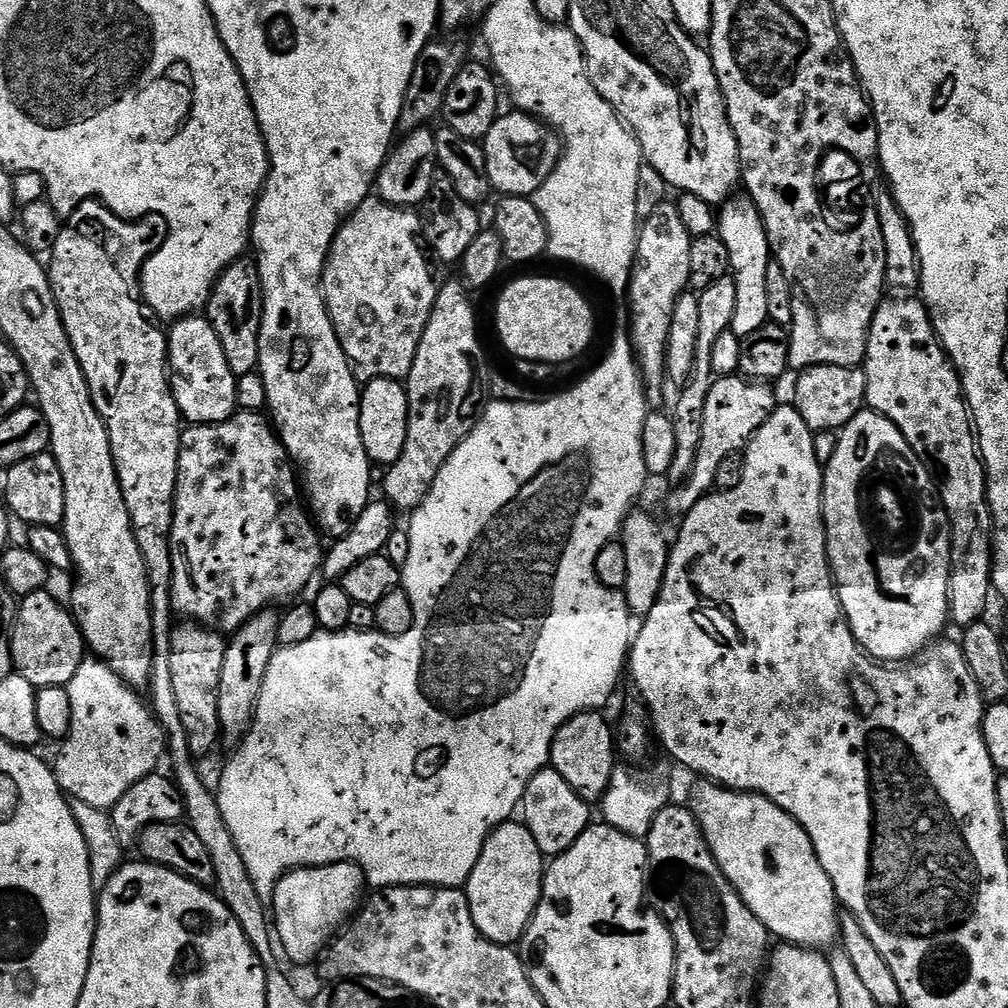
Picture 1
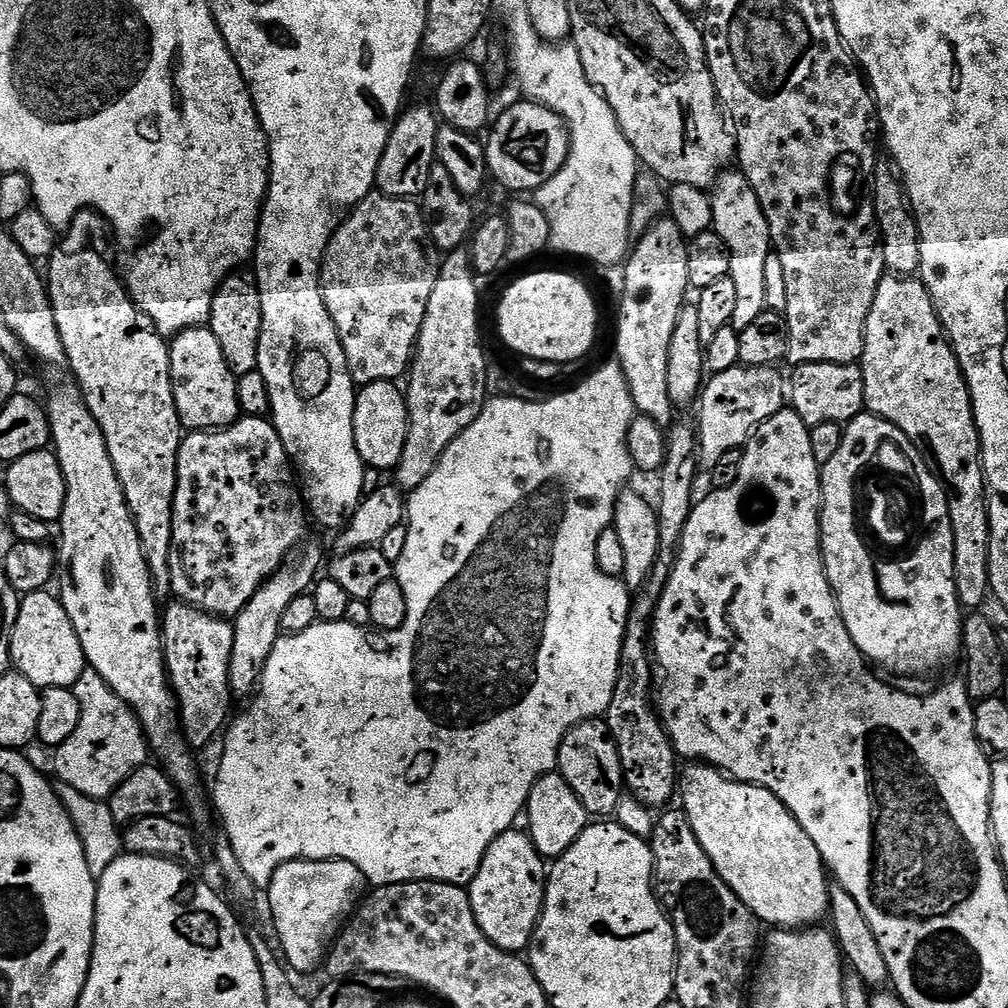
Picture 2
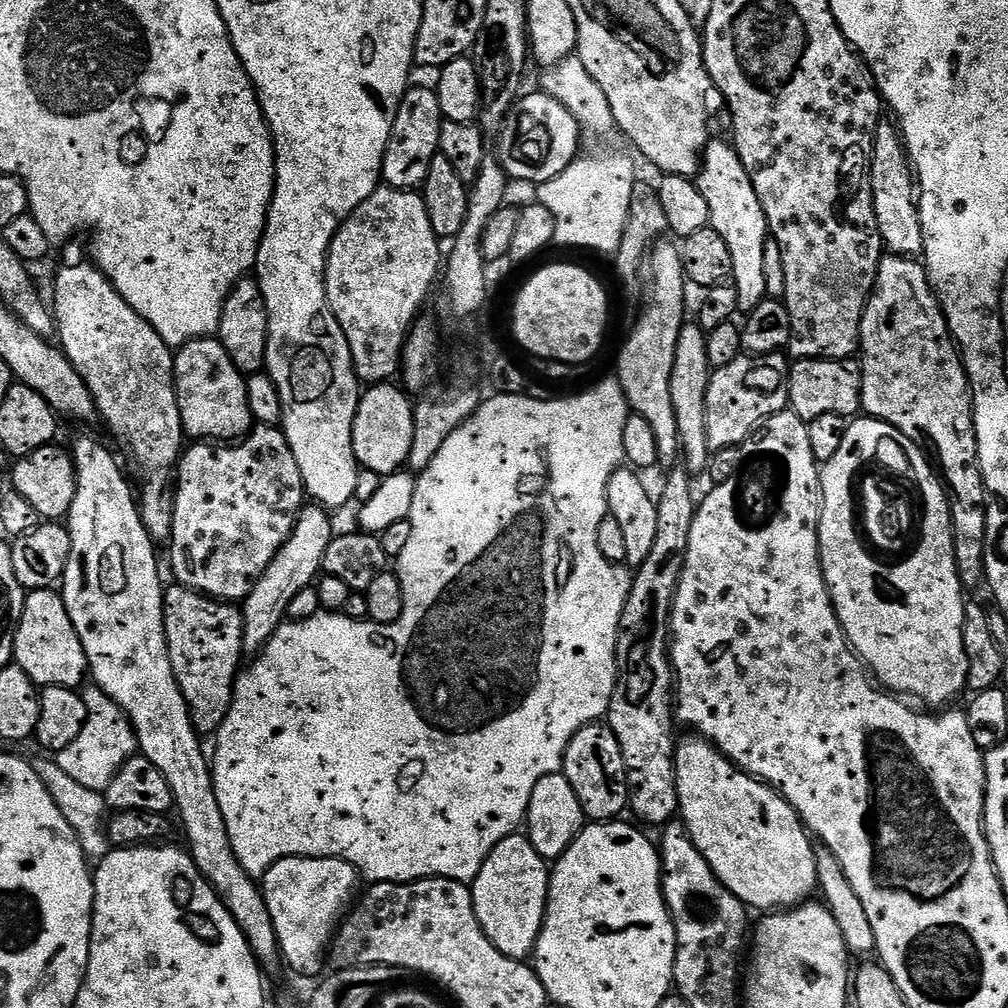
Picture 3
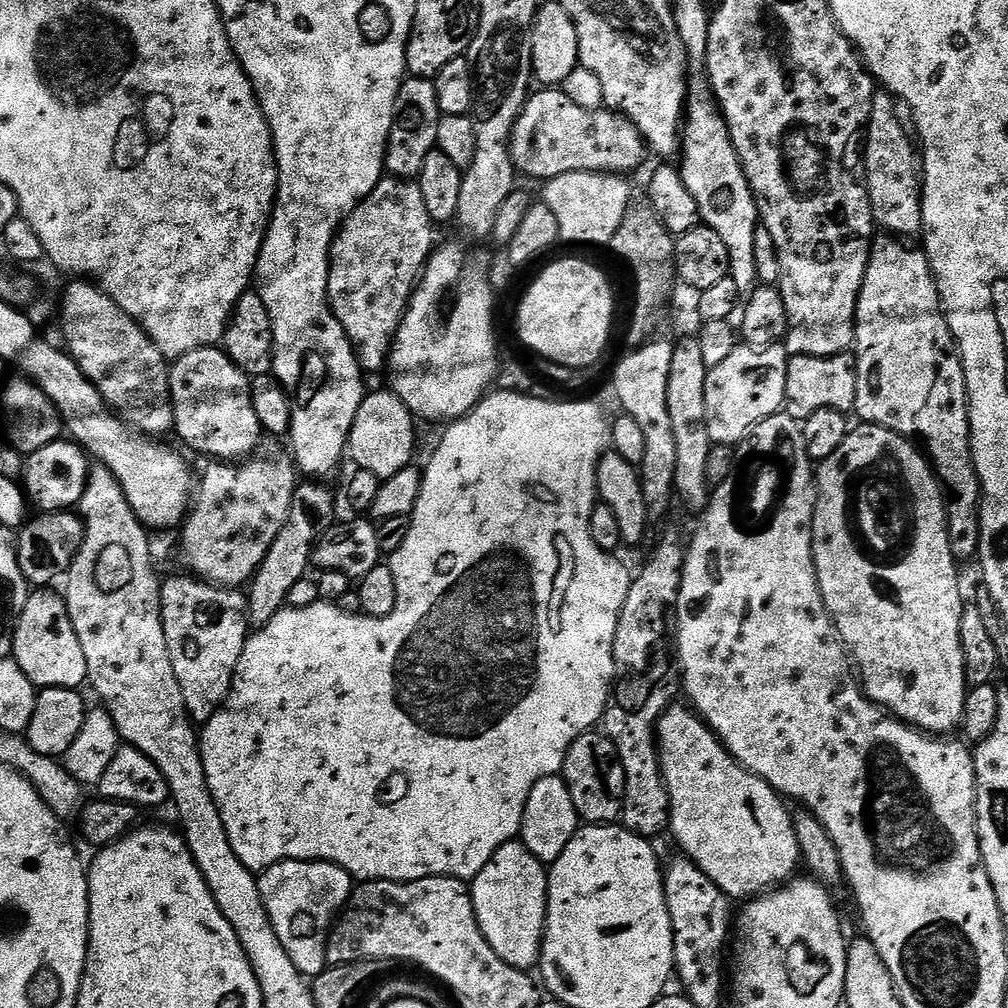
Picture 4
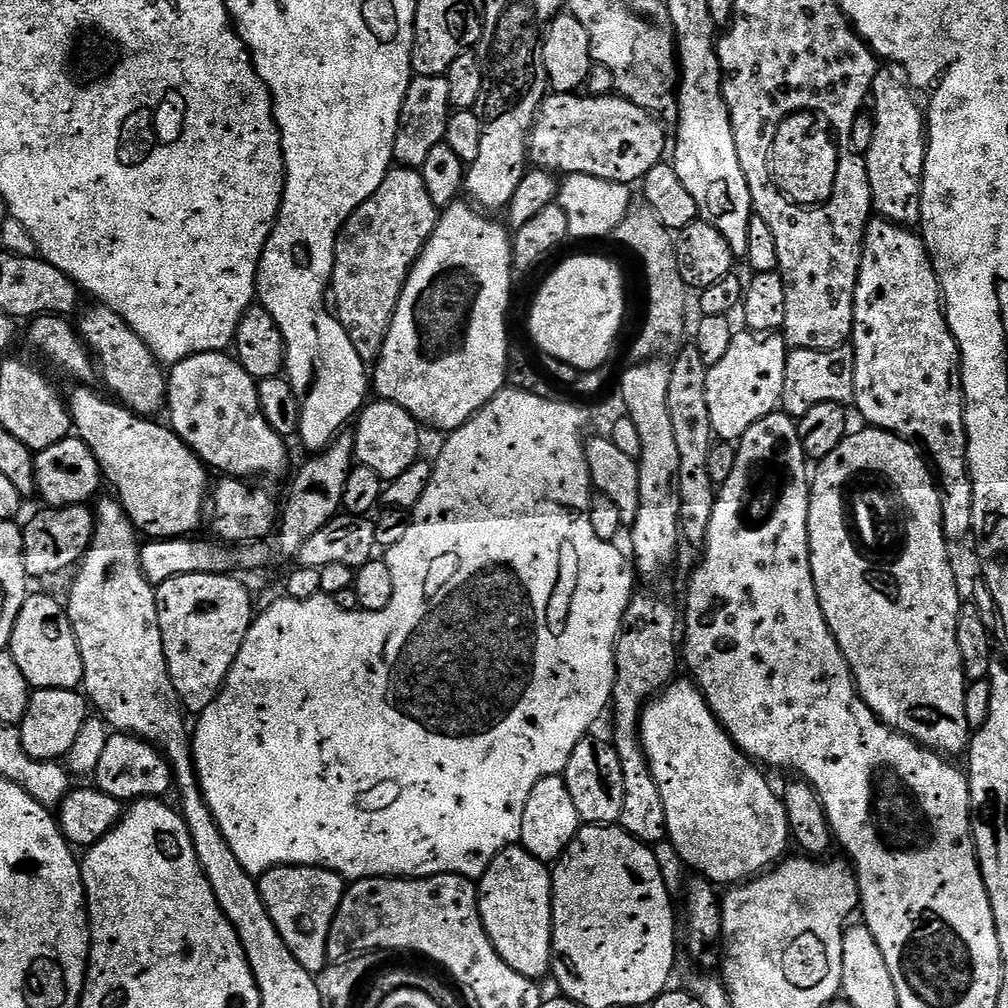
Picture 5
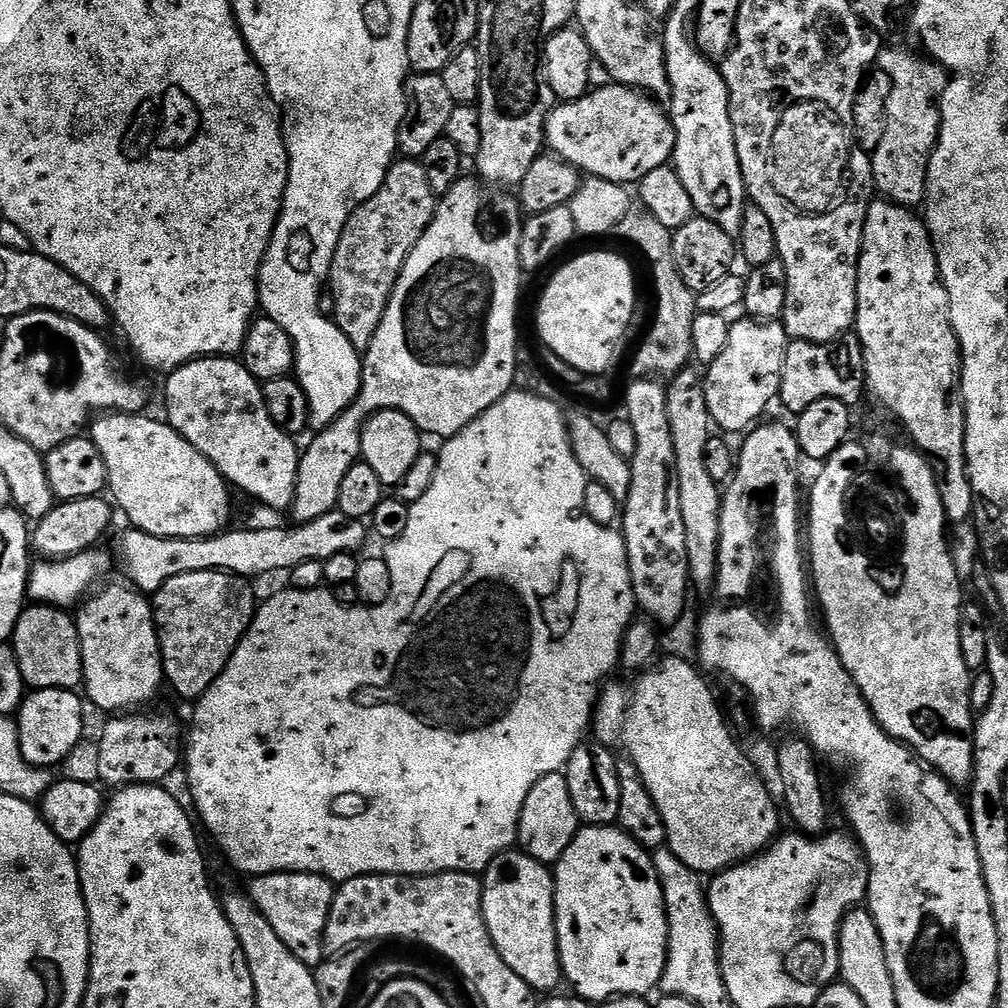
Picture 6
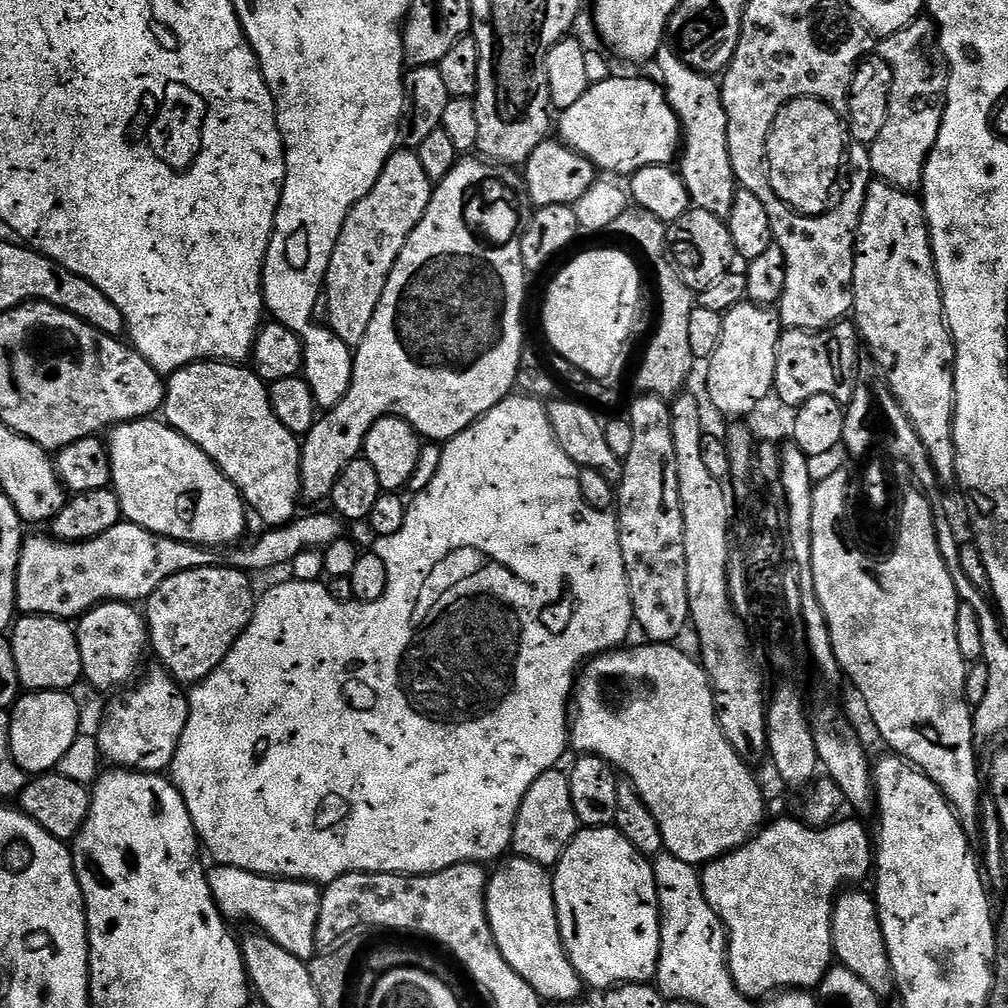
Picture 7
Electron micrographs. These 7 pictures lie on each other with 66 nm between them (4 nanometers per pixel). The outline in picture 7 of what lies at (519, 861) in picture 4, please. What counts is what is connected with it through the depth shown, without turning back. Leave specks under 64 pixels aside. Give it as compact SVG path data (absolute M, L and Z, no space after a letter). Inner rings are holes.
M515 854L501 859L498 867L500 869L496 873L493 871L488 877L488 921L498 942L498 950L502 950L502 958L506 958L506 962L510 962L510 966L514 966L514 970L518 970L518 974L522 974L522 978L530 982L530 986L534 986L541 1001L553 1000L556 1004L568 1004L571 1000L578 999L580 991L585 991L586 985L574 970L560 937L552 893L552 872L541 864Z

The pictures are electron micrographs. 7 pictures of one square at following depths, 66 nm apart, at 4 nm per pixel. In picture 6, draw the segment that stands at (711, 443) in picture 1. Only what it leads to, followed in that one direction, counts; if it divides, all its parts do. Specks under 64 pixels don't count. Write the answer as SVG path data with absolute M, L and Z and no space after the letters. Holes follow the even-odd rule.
M743 319L731 321L726 350L718 354L713 364L707 365L703 377L708 415L711 423L715 427L717 424L721 428L717 429L724 434L751 429L761 419L759 416L771 406L772 400L774 404L780 395L784 349L790 343L783 323Z

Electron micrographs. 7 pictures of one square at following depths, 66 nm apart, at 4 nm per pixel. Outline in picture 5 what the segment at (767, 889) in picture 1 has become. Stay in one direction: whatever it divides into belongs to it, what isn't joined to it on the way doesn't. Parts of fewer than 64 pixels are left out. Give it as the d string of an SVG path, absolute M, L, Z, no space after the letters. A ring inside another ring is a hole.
M685 678L685 680L680 679L673 679L672 683L663 692L645 704L644 712L640 716L640 740L644 744L644 753L648 759L650 770L654 774L654 782L658 782L658 794L662 794L662 806L666 806L667 839L676 848L680 859L684 861L689 869L697 868L700 871L697 873L713 885L721 886L720 884L724 884L723 886L735 886L761 875L765 870L785 859L787 852L784 851L787 850L788 844L790 848L790 833L784 802L778 795L777 789L775 792L768 785L767 778L756 769L759 767L736 747L728 731L720 725L720 721L717 720L715 714L710 710L706 698L700 693L700 689L696 687L695 683L688 678Z

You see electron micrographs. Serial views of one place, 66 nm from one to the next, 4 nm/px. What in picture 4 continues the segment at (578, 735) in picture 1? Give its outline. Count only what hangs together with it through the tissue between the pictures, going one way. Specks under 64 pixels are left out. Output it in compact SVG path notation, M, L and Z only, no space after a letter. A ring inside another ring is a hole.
M589 730L575 740L564 759L562 773L576 812L585 825L616 824L624 810L626 774L614 742L600 730Z

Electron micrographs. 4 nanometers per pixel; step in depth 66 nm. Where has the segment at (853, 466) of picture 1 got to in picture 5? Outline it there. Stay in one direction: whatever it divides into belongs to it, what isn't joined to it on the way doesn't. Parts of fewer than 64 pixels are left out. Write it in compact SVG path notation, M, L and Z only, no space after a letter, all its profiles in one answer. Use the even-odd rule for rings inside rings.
M864 426L861 429L861 432L853 431L845 436L838 446L838 450L831 452L825 460L819 461L815 465L814 475L810 480L812 493L810 494L810 510L808 511L808 553L812 563L812 577L818 594L820 609L830 626L833 638L838 642L838 646L846 658L846 662L852 668L852 679L856 682L860 697L864 699L866 706L870 706L873 714L878 719L883 720L889 728L896 729L903 736L908 736L916 743L931 748L932 751L939 752L945 757L956 758L956 755L959 752L961 755L970 743L970 729L966 720L967 687L964 679L964 667L962 666L962 654L958 654L958 638L956 637L956 623L960 617L962 599L960 600L960 588L956 585L956 572L952 569L951 562L948 561L950 542L944 537L944 519L942 518L942 502L940 501L938 481L925 453L921 452L912 441L904 440L901 436L895 436L894 433L886 431L885 428ZM848 456L864 456L864 464L873 464L875 469L882 466L882 470L884 466L884 472L889 478L904 480L904 502L910 502L912 508L912 544L908 544L908 556L904 556L904 560L900 560L900 572L896 572L896 576L876 576L876 572L868 572L868 568L864 568L864 560L860 560L864 552L862 551L858 556L856 556L858 552L852 552L852 545L857 541L854 540L851 544L848 544L849 540L840 540L840 508L836 508L836 503L834 503L834 489L840 488L840 484L845 484L844 476L848 476Z

